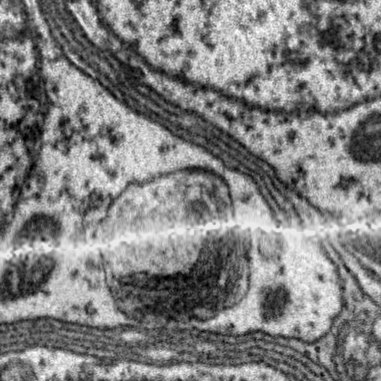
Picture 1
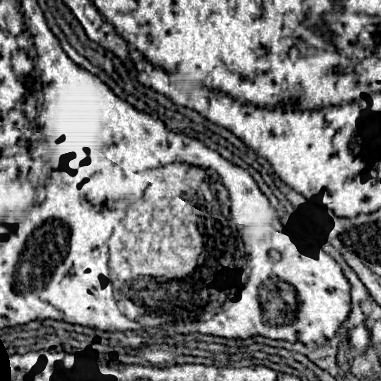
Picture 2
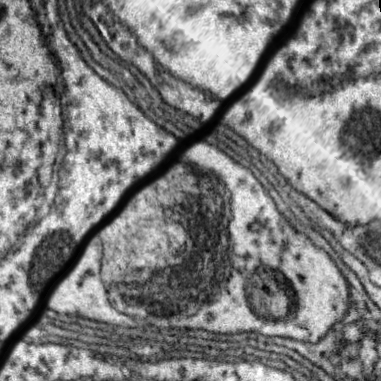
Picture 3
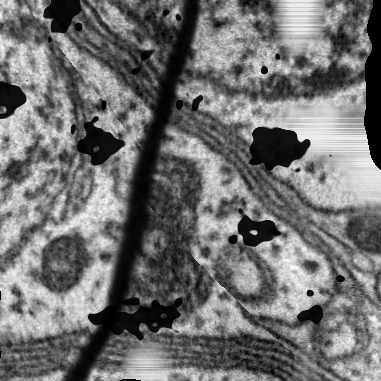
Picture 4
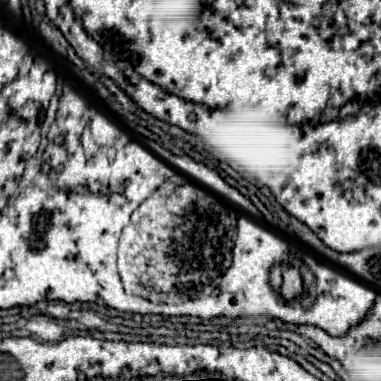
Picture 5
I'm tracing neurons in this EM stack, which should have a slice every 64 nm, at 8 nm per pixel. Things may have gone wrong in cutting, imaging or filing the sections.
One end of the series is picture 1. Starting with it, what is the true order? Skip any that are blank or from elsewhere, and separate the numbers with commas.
1, 2, 3, 4, 5

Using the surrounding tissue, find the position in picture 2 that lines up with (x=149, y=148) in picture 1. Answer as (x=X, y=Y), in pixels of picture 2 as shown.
(x=147, y=144)

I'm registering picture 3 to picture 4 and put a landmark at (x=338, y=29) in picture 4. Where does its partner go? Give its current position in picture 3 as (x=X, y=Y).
(x=336, y=26)

